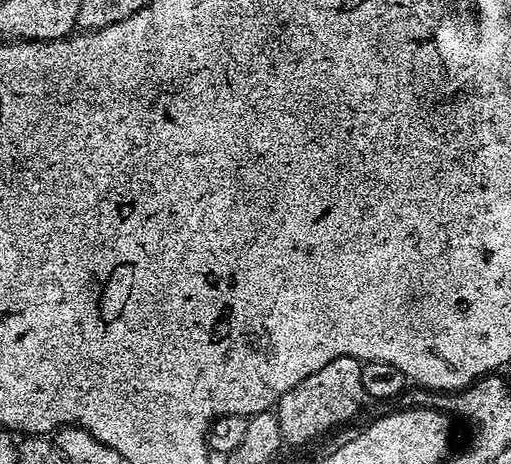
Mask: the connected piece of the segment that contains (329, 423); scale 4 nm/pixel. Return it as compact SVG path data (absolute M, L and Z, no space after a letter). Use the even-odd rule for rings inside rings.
M344 355L323 365L323 369L315 369L315 373L311 373L311 377L303 377L295 389L287 389L287 393L283 393L277 402L275 414L282 440L286 444L309 443L317 438L320 440L334 429L356 420L353 418L360 413L361 406L367 403L361 364L360 359Z

